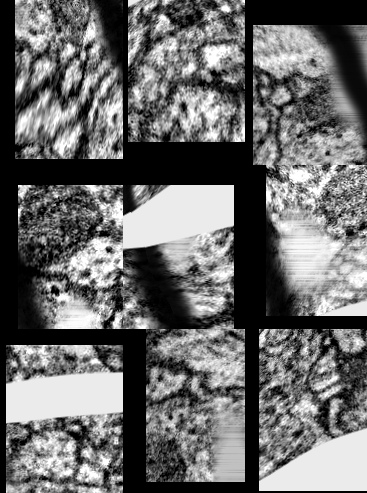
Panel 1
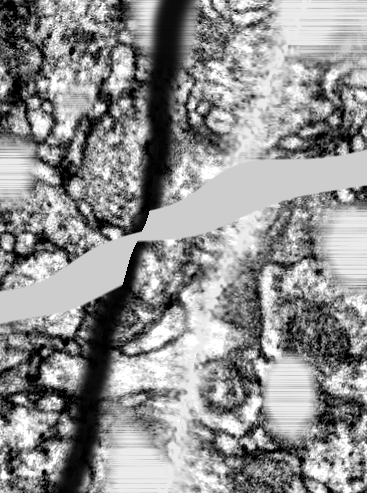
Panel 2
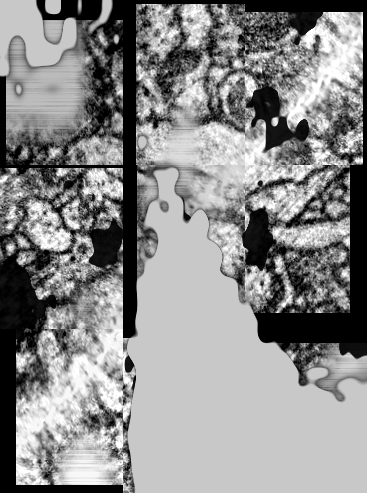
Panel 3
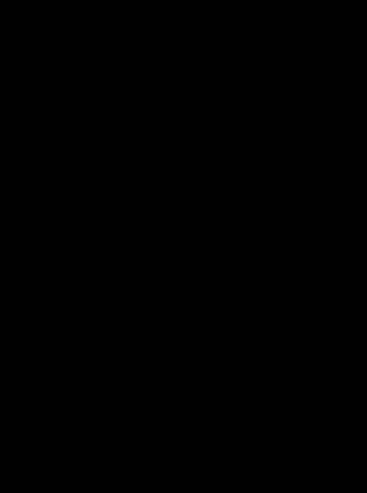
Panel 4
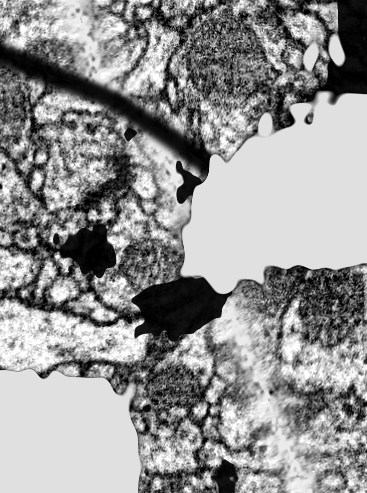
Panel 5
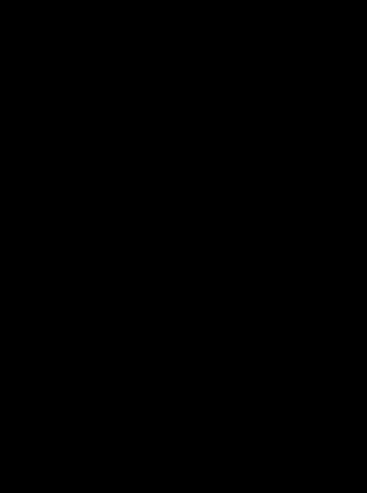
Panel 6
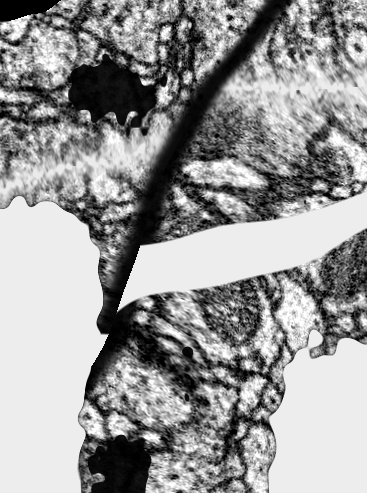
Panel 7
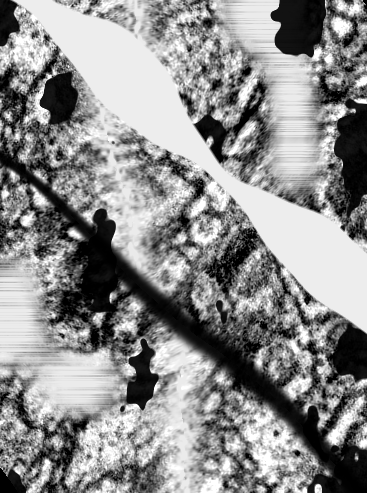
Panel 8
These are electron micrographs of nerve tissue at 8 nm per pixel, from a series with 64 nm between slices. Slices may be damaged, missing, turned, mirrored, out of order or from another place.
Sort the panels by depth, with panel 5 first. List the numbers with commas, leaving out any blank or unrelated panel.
5, 7, 8, 1, 2, 3

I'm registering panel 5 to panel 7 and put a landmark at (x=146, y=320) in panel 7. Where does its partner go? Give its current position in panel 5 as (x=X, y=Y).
(x=133, y=199)

